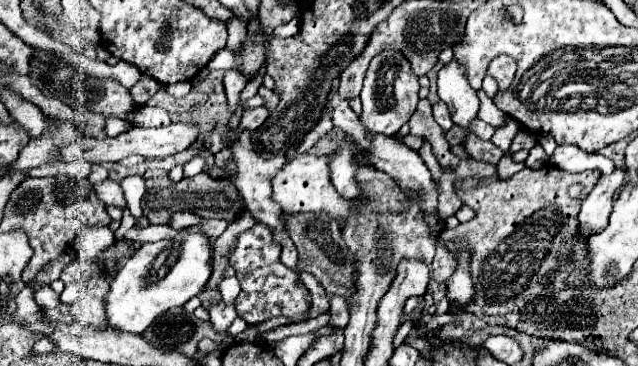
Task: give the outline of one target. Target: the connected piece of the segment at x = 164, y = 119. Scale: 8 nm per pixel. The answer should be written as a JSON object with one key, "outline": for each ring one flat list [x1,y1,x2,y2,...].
{"outline":[[144,105,142,109,138,109,138,113,134,113,134,121,130,121,136,127,164,127,170,125,170,113,162,107,148,107]]}

